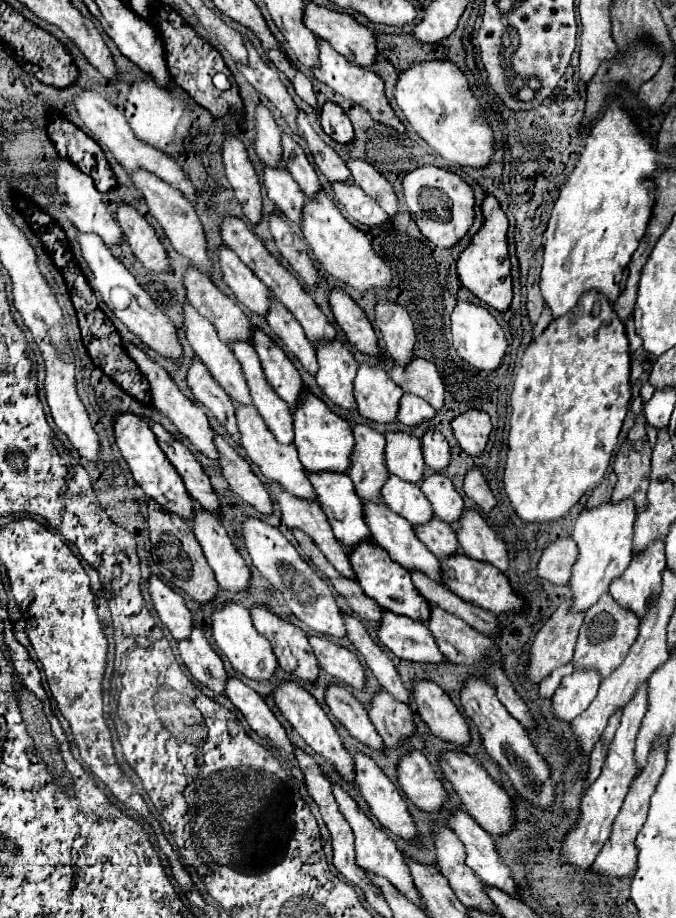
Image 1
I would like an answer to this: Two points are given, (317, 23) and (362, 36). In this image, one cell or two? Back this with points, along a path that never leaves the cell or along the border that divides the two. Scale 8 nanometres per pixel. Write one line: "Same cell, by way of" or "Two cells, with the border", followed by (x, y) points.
Same cell, by way of (324, 30)

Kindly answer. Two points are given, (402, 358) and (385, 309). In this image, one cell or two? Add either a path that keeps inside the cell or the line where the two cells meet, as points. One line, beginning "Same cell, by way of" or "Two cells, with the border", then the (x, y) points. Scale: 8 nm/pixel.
Same cell, by way of (403, 339), (398, 310)

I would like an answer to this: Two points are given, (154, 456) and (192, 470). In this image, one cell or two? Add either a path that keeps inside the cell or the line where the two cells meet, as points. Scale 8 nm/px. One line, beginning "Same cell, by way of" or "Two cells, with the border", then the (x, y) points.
Two cells, with the border (150, 429), (154, 433), (160, 449), (164, 451), (164, 455), (166, 455), (168, 461), (173, 463), (174, 469), (182, 477), (182, 481), (192, 498)

